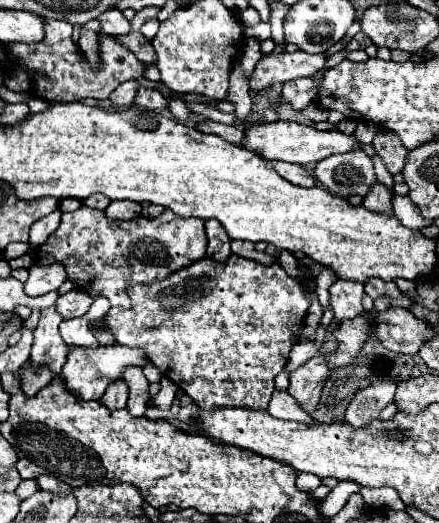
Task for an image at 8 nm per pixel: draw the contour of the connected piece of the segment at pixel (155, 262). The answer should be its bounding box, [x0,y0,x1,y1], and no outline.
[37,206,207,308]

